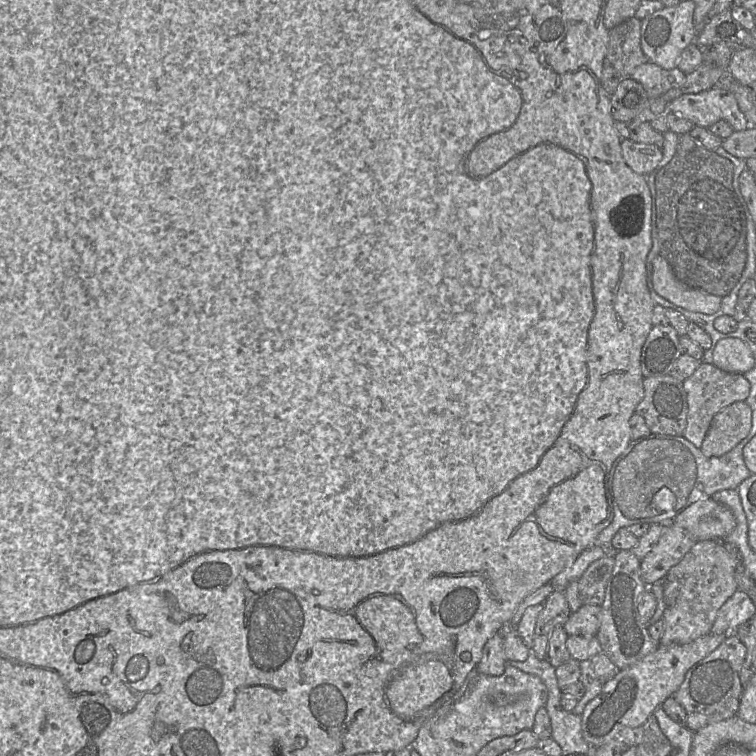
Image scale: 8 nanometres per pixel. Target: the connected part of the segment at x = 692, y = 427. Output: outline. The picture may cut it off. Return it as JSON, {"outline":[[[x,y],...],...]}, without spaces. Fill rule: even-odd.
{"outline":[[[702,361],[694,373],[683,381],[688,404],[684,437],[700,449],[713,417],[733,402],[745,401],[749,396],[750,386],[750,382],[742,373],[730,373],[718,368],[713,363]]]}

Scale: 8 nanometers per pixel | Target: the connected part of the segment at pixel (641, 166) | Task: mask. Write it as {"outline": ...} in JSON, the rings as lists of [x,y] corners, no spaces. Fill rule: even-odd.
{"outline":[[[622,139],[621,149],[624,161],[636,173],[650,174],[663,158],[662,149],[654,144],[637,143]]]}

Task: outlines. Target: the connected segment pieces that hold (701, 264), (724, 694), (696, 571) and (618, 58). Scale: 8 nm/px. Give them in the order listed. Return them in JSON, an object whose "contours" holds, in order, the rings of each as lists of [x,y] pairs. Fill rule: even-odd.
{"contours":[[[[685,133],[679,136],[672,159],[655,177],[659,254],[667,260],[683,284],[722,298],[736,286],[747,262],[746,215],[737,205],[733,176],[734,165],[729,159],[705,148]]],[[[729,634],[714,651],[687,671],[673,697],[686,711],[685,726],[693,733],[709,724],[737,715],[743,693],[739,673],[745,657],[744,644],[735,634]]],[[[722,540],[696,541],[665,577],[678,584],[678,597],[663,613],[664,633],[659,644],[687,644],[709,634],[719,609],[738,589],[735,572],[740,564],[739,552]]],[[[632,17],[609,30],[608,61],[622,76],[631,78],[634,70],[649,60],[640,44],[641,20]]]]}

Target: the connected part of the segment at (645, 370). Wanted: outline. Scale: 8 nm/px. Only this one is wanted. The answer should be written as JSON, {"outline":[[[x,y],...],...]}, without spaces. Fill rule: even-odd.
{"outline":[[[653,325],[641,350],[641,370],[644,377],[669,374],[683,353],[680,335],[671,325]]]}

